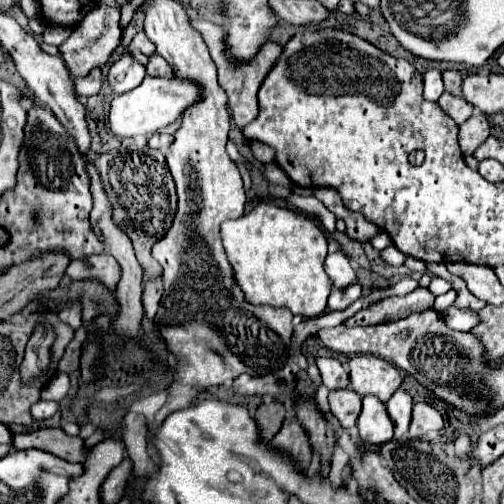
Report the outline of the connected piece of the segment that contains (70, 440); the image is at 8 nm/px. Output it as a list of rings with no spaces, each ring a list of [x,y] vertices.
[[[38,429],[32,433],[20,433],[12,437],[12,445],[14,449],[40,449],[72,463],[82,463],[84,457],[88,457],[84,441],[80,437],[66,435],[62,429]]]

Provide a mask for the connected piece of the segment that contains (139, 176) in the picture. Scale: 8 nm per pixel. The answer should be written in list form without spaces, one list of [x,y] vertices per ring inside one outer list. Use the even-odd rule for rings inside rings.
[[[124,143],[120,149],[100,155],[94,165],[98,165],[106,195],[114,205],[114,221],[118,221],[118,225],[122,225],[122,229],[126,229],[128,237],[134,241],[136,259],[144,269],[144,279],[160,277],[162,267],[150,255],[150,249],[166,235],[176,213],[176,187],[164,155],[150,147],[138,149],[134,143]]]

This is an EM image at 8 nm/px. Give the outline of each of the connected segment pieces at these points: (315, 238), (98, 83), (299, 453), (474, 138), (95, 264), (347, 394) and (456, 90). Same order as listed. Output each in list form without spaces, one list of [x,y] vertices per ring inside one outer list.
[[[260,203],[250,213],[224,221],[222,243],[238,285],[254,305],[288,307],[294,315],[318,317],[326,311],[332,281],[324,271],[326,235],[306,213],[272,203]]]
[[[94,69],[94,73],[88,73],[88,77],[74,77],[76,83],[76,93],[80,97],[90,97],[90,95],[100,95],[102,93],[102,75],[100,69]]]
[[[290,419],[288,423],[282,425],[282,429],[274,435],[272,439],[272,447],[282,449],[290,455],[294,455],[294,461],[306,469],[306,465],[312,459],[312,445],[308,441],[308,433],[306,429],[298,423],[298,419]]]
[[[476,111],[468,121],[459,126],[458,143],[463,155],[472,155],[490,135],[490,125],[484,113]]]
[[[104,251],[98,255],[88,255],[84,259],[72,259],[72,263],[66,269],[66,275],[76,281],[96,277],[104,285],[114,289],[120,279],[120,265],[108,251]]]
[[[340,389],[340,391],[330,391],[328,401],[332,415],[342,423],[342,427],[352,429],[360,415],[362,397],[352,389]]]
[[[444,71],[444,87],[452,95],[462,95],[462,77],[458,71]]]

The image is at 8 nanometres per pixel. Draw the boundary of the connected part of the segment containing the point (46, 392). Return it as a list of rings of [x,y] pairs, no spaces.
[[[57,372],[41,392],[41,400],[50,401],[53,398],[64,398],[70,388],[69,375]]]

